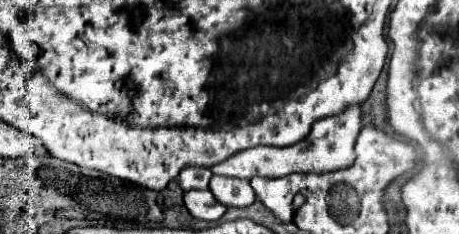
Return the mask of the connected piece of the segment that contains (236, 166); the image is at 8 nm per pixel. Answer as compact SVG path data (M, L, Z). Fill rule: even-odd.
M357 104L347 106L343 112L335 116L321 118L319 122L313 124L309 136L293 146L285 148L275 148L275 146L255 146L241 150L221 164L211 166L213 174L221 176L233 176L233 178L245 178L251 180L253 176L263 176L263 178L281 178L291 172L331 172L331 170L341 170L353 164L355 160L355 140L361 130L361 108ZM243 170L251 170L251 174L243 174Z

